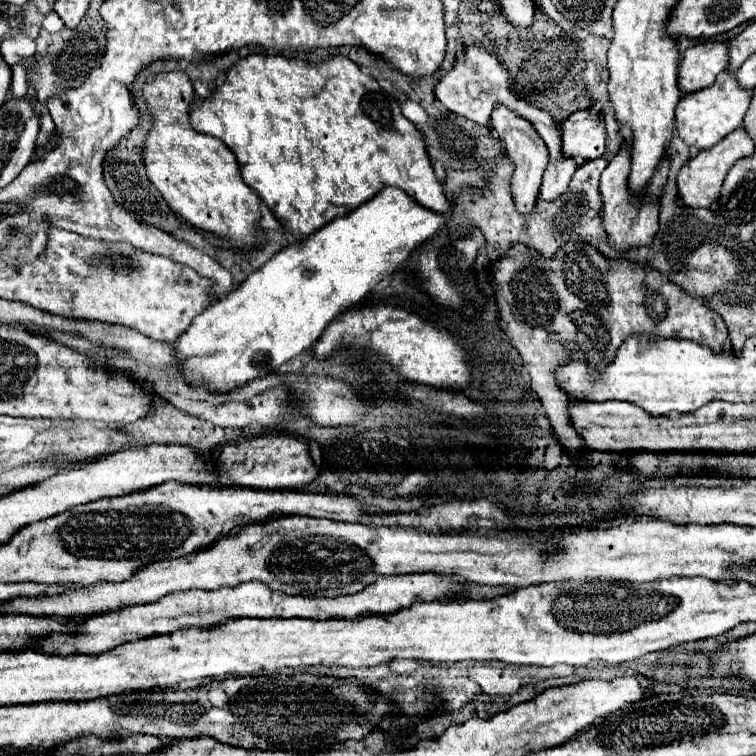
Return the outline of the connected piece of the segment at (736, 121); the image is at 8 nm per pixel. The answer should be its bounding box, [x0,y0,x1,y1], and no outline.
[675,71,751,149]

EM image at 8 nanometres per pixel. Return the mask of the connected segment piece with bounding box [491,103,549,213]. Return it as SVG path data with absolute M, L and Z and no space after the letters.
M497 103L491 113L491 127L495 129L495 135L499 135L499 139L505 143L505 151L511 157L511 161L515 163L515 173L513 173L513 181L511 181L515 205L521 213L529 213L535 207L535 201L539 197L541 175L543 175L547 161L549 161L547 145L543 143L537 129L527 119L519 117L515 111L511 111L509 107L505 107L501 103Z

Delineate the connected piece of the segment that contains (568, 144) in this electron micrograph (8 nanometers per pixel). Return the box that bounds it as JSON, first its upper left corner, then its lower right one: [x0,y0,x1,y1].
[561,111,605,161]

